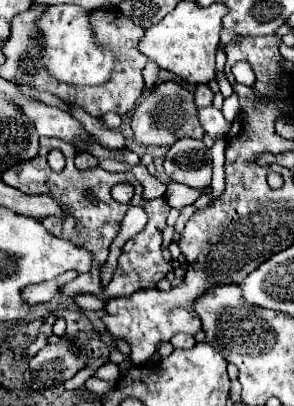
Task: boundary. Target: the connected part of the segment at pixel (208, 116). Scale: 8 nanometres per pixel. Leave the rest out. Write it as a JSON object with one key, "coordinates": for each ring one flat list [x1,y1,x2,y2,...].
{"coordinates":[[215,107,199,109,199,123,201,123,201,127,205,129,205,133,211,139,225,137,225,133,229,131,229,123,225,121,223,113,219,109,215,109]]}

